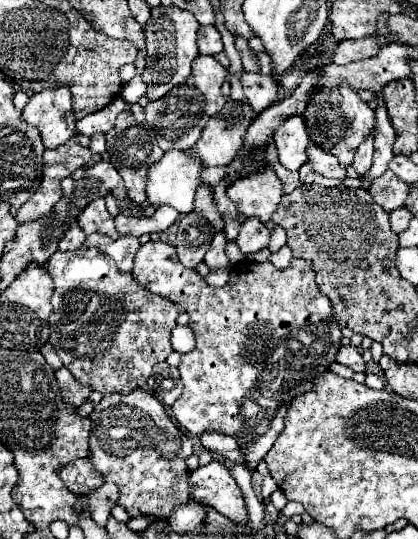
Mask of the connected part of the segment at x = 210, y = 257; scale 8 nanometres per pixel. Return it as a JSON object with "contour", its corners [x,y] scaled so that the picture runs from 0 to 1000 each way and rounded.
{"contour":[[[519,432],[510,440],[505,458],[500,458],[500,466],[490,469],[490,481],[486,481],[505,503],[510,499],[548,499],[553,495],[553,484],[548,484],[548,477],[538,469],[538,451],[543,451],[538,432]]]}

